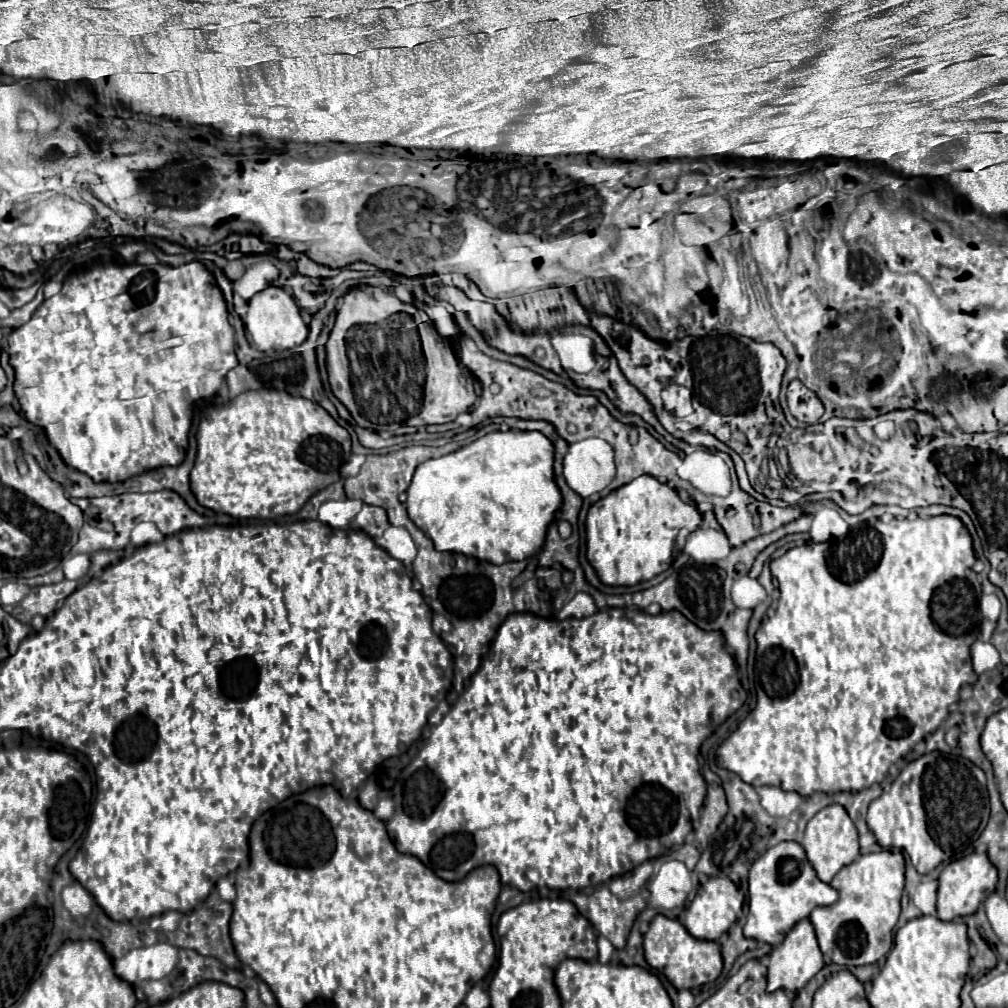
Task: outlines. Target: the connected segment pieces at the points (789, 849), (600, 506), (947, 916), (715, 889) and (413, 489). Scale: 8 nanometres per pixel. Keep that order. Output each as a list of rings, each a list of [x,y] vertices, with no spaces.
[[[782,842],[762,854],[750,868],[748,876],[748,922],[744,926],[744,936],[752,940],[778,946],[798,920],[810,916],[818,906],[830,906],[838,900],[838,892],[818,880],[814,868],[810,866],[804,848],[798,842]]]
[[[640,476],[590,506],[586,516],[586,560],[602,584],[634,586],[666,572],[686,536],[702,522],[694,504],[678,498],[676,490],[660,484],[654,476]]]
[[[970,854],[966,858],[950,862],[938,878],[938,918],[940,920],[954,920],[960,916],[970,916],[978,910],[978,906],[990,896],[996,888],[998,872],[990,864],[986,854]]]
[[[716,876],[716,878],[708,878],[696,892],[696,898],[690,902],[688,910],[686,910],[686,918],[684,918],[684,926],[686,930],[698,938],[698,940],[718,940],[724,932],[728,932],[728,928],[736,922],[736,914],[742,910],[742,902],[744,896],[738,892],[738,888],[732,884],[732,880],[728,880],[726,876]]]
[[[508,430],[486,434],[448,456],[426,460],[416,468],[406,492],[408,516],[426,536],[432,538],[436,550],[460,552],[492,564],[524,560],[542,548],[546,528],[562,504],[552,464],[554,446],[540,432]]]

